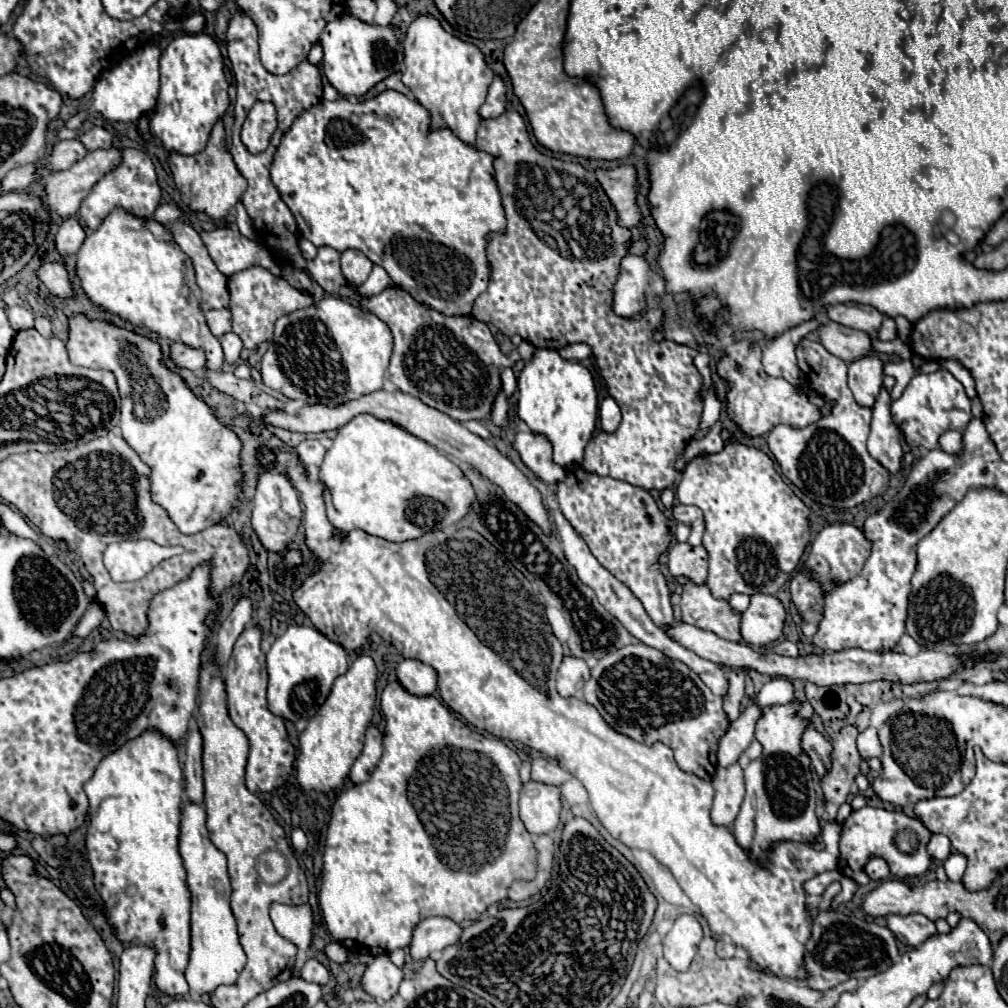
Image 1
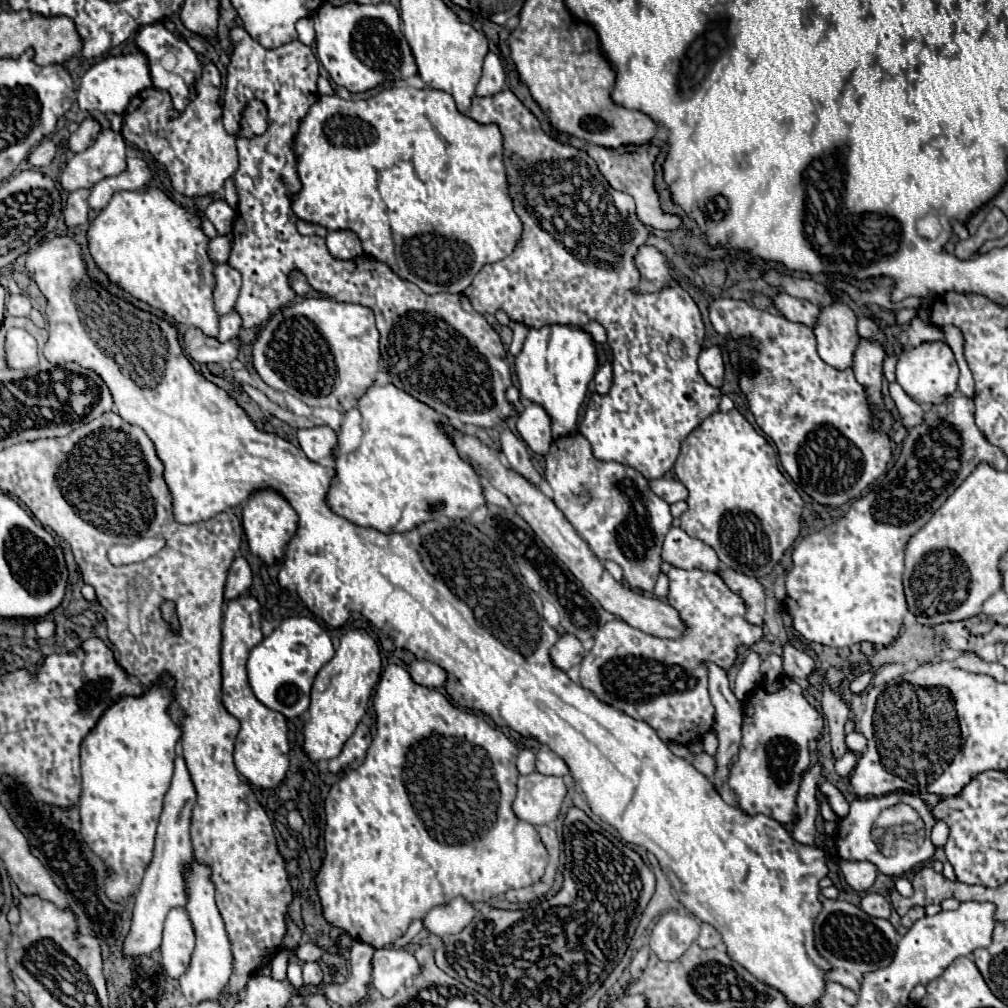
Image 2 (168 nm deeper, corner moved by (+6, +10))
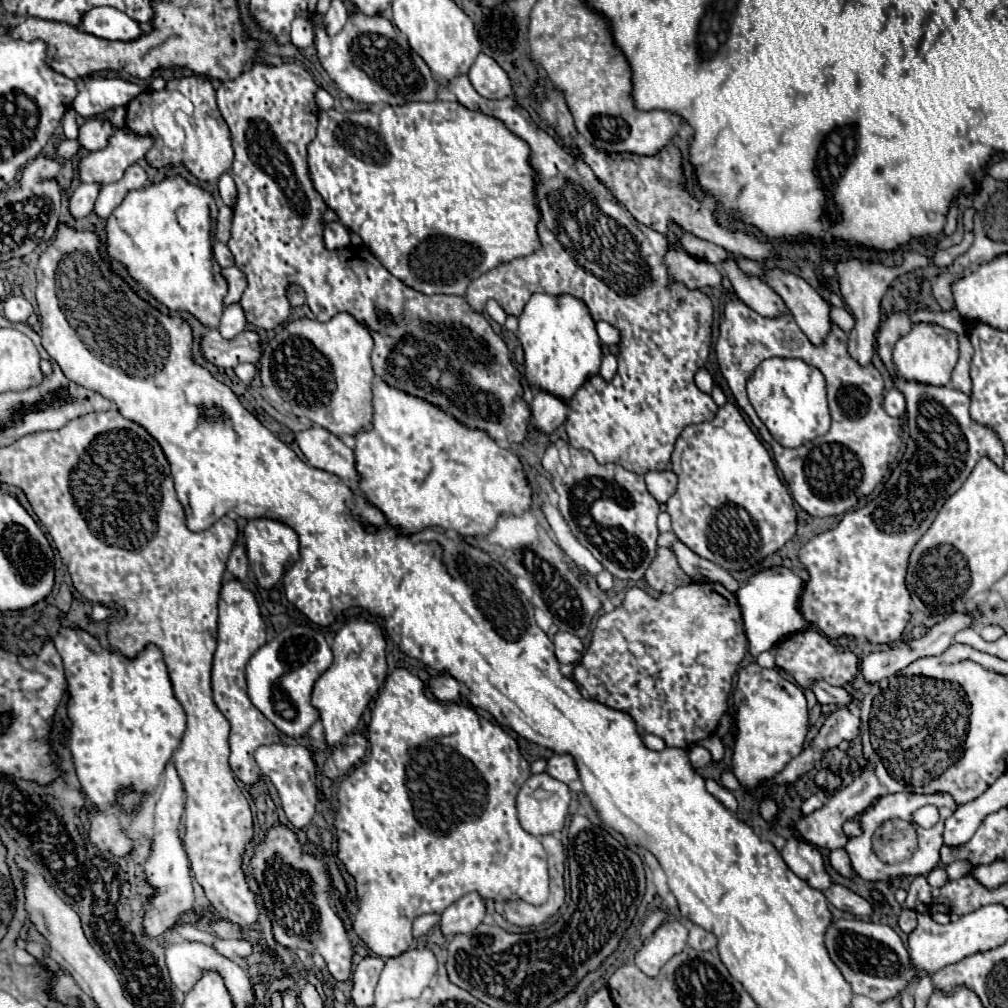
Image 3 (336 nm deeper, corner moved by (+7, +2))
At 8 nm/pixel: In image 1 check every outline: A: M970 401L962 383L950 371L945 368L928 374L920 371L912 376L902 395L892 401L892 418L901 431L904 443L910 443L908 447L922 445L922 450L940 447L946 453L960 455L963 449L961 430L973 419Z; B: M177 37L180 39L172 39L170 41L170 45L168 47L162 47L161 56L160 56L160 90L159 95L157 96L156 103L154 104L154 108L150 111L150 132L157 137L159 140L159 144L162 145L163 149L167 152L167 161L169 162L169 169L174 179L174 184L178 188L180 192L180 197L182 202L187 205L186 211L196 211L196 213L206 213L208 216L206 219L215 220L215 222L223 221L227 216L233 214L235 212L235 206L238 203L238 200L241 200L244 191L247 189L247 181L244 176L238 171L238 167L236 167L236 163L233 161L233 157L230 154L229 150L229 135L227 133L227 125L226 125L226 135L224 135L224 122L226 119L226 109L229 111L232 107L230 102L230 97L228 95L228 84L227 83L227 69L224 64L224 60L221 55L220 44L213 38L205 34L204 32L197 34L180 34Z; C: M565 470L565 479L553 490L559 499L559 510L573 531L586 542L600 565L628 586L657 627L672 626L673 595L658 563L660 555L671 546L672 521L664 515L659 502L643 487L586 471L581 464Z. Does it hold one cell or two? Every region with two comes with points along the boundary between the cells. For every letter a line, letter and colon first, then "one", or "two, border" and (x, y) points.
A: two, border (960, 430), (946, 430), (938, 438), (938, 446)
B: two, border (224, 119), (221, 117), (211, 127), (200, 151), (194, 154), (167, 152)
C: one

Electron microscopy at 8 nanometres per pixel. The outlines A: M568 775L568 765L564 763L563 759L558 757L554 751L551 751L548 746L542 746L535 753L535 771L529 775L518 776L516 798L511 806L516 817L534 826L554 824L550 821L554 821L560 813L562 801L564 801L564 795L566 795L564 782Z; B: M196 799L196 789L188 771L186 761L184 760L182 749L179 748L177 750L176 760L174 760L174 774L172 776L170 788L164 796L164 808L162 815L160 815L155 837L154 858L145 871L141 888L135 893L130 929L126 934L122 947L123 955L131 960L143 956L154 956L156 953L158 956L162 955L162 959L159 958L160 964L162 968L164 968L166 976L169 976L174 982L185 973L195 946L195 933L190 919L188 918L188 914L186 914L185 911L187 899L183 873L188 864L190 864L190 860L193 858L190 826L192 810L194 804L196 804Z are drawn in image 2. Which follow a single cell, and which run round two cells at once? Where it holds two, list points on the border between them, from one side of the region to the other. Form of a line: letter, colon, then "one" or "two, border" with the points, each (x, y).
A: two, border (535, 771), (550, 775), (565, 777)
B: two, border (184, 908), (174, 906), (165, 916), (162, 938), (157, 953)

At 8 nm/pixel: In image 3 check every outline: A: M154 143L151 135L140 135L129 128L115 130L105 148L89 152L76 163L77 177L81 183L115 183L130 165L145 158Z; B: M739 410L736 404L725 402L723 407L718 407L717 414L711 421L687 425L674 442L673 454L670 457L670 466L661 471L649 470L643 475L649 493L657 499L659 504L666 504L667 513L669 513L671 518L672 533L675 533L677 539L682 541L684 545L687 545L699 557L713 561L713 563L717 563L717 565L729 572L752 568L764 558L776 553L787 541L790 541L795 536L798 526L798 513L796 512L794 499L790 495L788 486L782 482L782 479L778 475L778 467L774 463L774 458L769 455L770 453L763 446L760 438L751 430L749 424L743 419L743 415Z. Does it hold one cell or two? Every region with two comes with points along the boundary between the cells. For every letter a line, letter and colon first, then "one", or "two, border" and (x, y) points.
A: one
B: two, border (668, 467), (676, 474), (677, 481), (666, 503)

